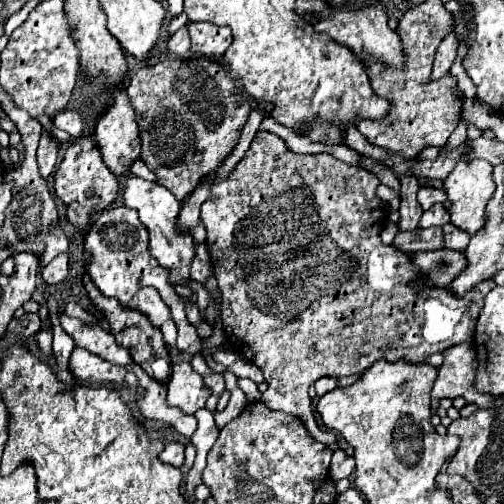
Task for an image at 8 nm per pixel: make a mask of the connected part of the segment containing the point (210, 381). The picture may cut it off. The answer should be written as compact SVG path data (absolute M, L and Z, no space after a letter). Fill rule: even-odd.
M213 373L205 377L205 385L209 385L209 389L213 393L223 393L225 391L225 383L223 383L223 375L221 373Z

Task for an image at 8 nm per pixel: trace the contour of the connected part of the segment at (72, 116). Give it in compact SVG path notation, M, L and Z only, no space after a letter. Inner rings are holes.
M65 109L61 113L57 113L53 117L53 123L57 129L63 129L67 131L73 139L79 139L83 135L83 119L77 111L71 111L71 109Z

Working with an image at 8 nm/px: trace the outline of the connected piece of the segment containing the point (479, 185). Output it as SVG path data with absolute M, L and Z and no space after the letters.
M459 159L455 169L443 179L443 191L447 193L445 207L451 213L451 221L455 227L467 231L473 235L481 223L485 223L485 203L489 201L489 195L493 195L493 179L491 179L493 165L483 159Z

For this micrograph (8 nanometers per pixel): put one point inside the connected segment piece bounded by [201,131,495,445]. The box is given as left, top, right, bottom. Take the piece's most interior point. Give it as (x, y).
(310, 292)

